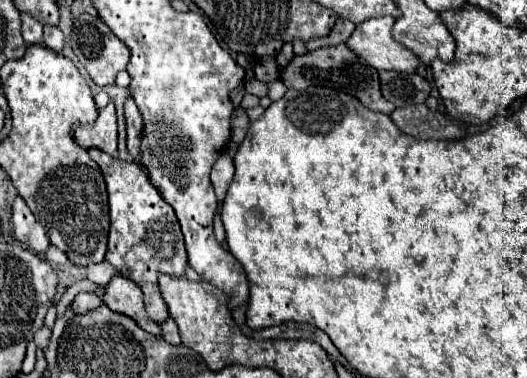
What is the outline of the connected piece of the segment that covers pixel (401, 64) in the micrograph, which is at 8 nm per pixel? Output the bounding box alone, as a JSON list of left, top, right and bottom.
[347,17,419,73]

